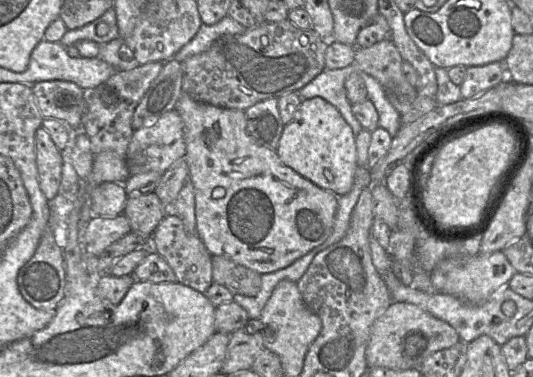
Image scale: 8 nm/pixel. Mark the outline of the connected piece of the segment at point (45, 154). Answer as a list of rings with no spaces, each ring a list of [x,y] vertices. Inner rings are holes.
[[[42,125],[35,138],[40,188],[47,200],[52,200],[58,194],[62,181],[63,154]]]

